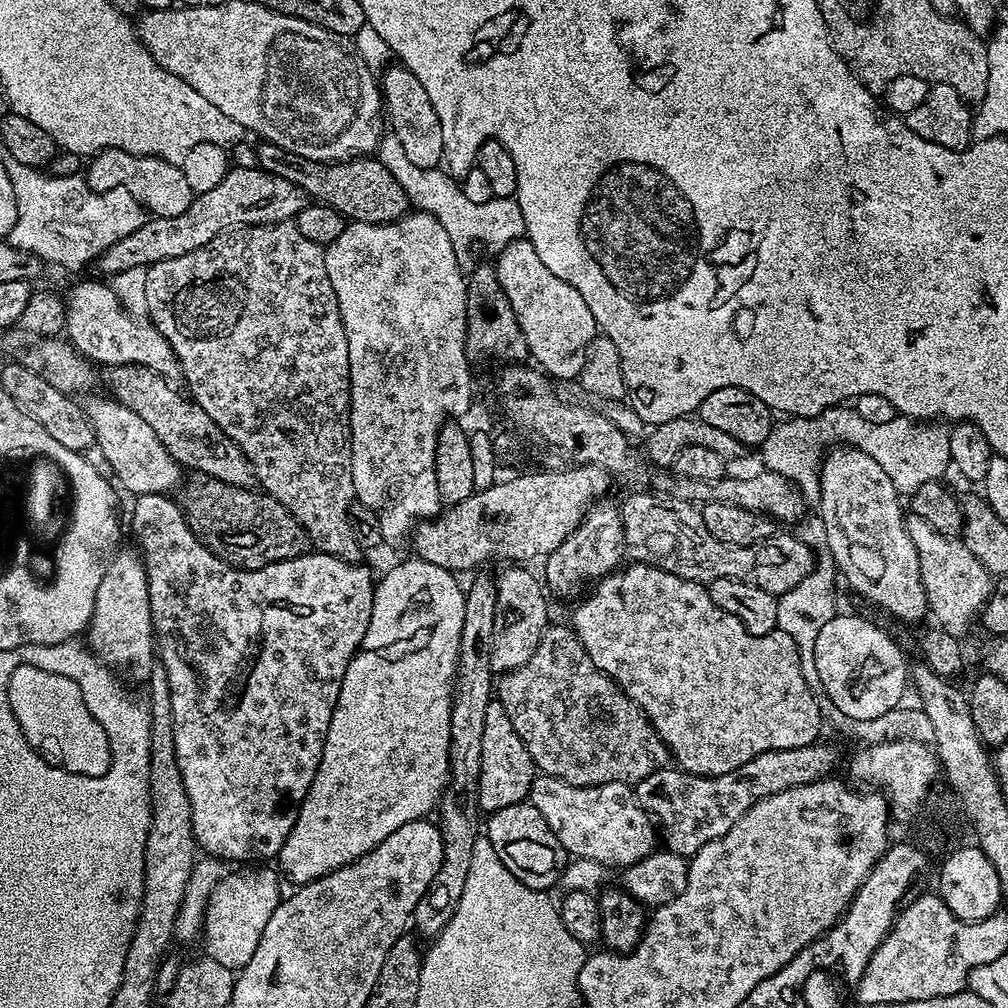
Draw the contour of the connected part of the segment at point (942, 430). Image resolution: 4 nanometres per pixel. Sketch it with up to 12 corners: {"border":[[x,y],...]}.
{"border":[[853,407],[775,425],[761,464],[820,499],[826,449],[862,449],[903,495],[949,471],[942,422]]}

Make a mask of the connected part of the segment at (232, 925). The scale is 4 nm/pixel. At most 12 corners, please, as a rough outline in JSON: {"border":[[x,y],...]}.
{"border":[[274,868],[225,873],[208,899],[205,955],[250,962],[282,899]]}

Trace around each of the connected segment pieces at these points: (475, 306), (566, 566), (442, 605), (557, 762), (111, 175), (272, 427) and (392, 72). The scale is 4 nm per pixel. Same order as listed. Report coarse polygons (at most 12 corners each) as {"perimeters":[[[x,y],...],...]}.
{"perimeters":[[[495,263],[467,273],[468,351],[529,359]],[[592,505],[545,557],[544,584],[570,596],[626,556],[620,508]],[[375,581],[279,871],[308,884],[448,784],[465,589]],[[571,627],[495,681],[543,775],[669,767],[648,716]],[[108,148],[84,177],[124,187],[153,217],[184,214],[196,195],[160,156]],[[292,220],[147,265],[147,319],[309,545],[362,549],[350,350]],[[399,62],[378,83],[391,135],[414,166],[441,167],[442,126]]]}

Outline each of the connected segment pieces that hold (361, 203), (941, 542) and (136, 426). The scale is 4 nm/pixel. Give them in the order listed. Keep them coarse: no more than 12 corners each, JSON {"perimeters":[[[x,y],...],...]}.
{"perimeters":[[[264,142],[259,167],[349,221],[410,211],[379,158],[323,164]],[[914,515],[931,619],[963,637],[983,613],[994,577],[963,539]],[[115,398],[82,409],[95,447],[133,497],[171,493],[182,469]]]}

